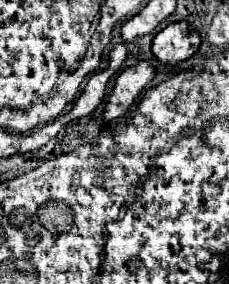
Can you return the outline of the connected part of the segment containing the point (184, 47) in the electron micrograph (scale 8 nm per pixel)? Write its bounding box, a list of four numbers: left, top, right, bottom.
[153,22,201,64]

